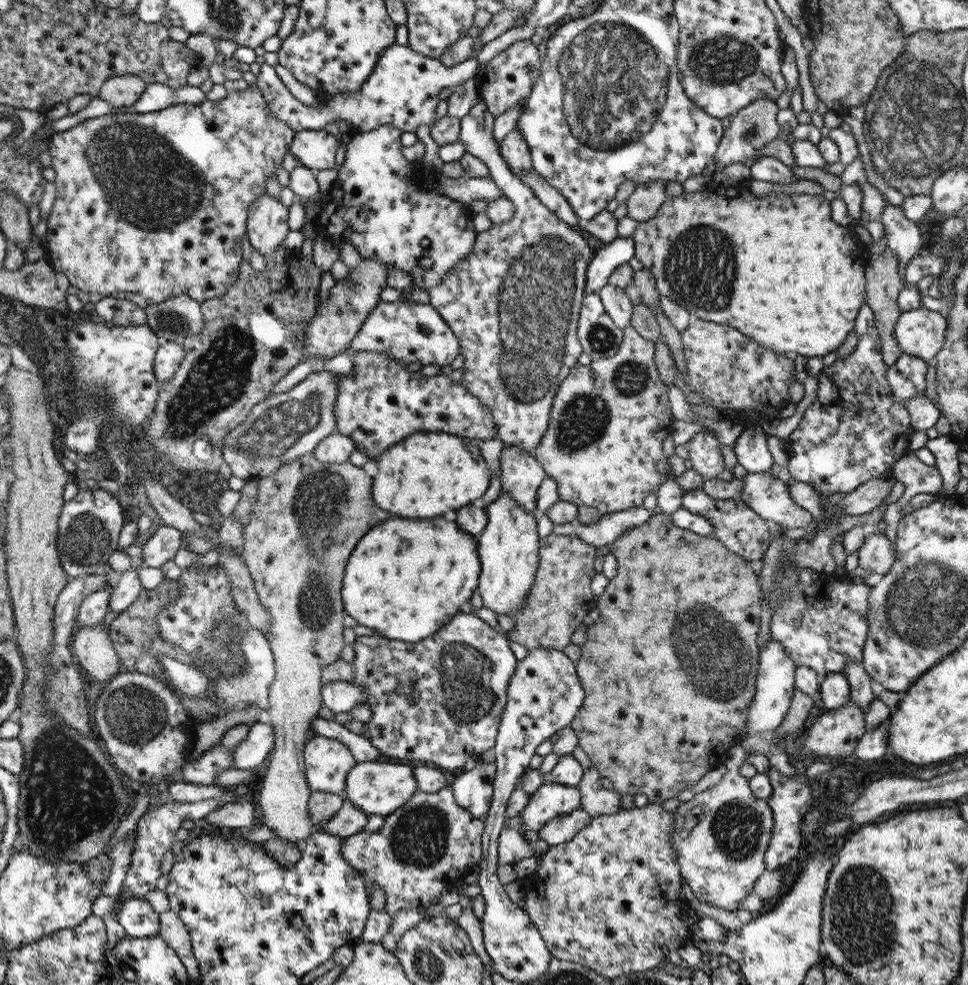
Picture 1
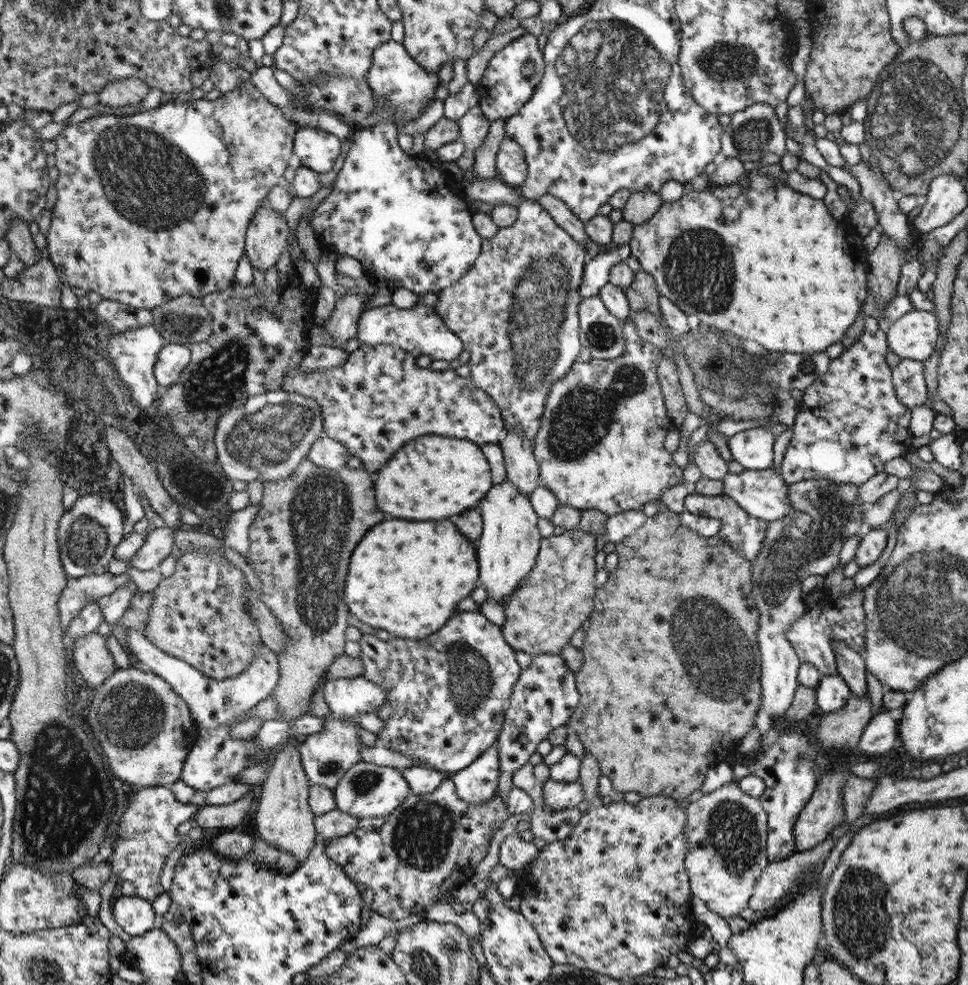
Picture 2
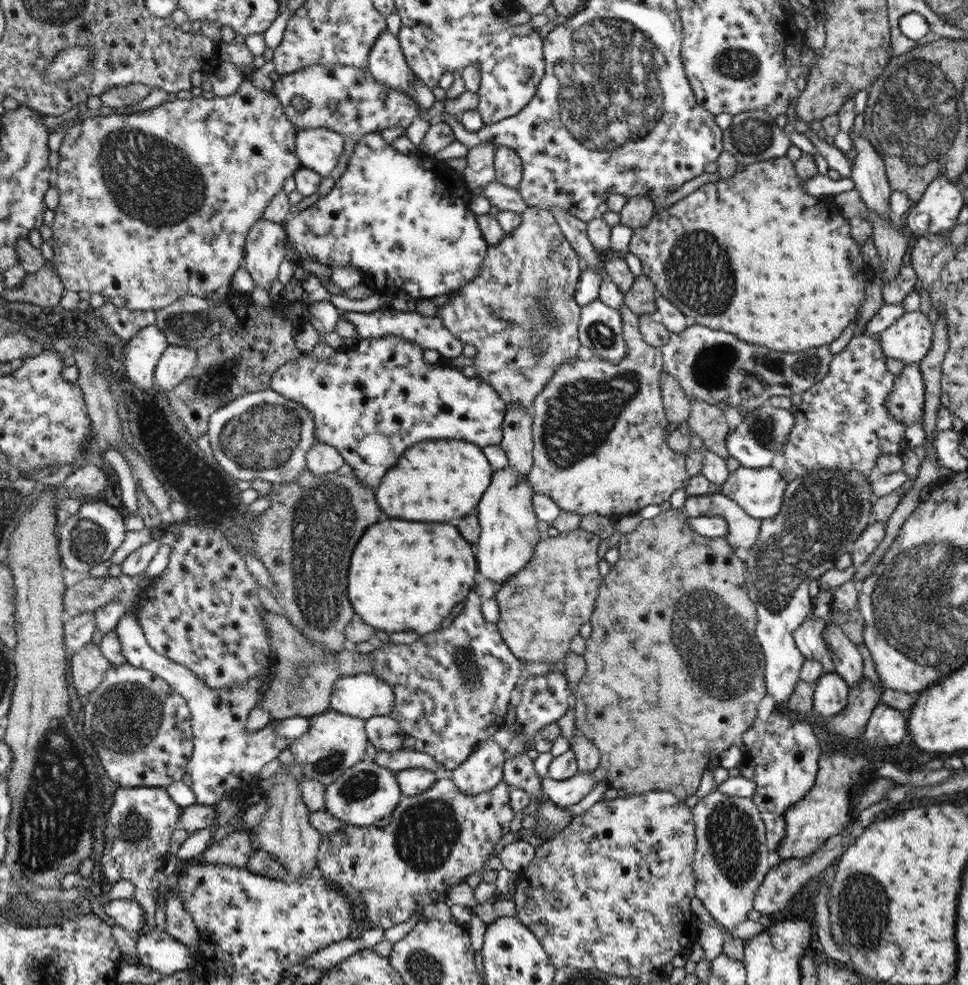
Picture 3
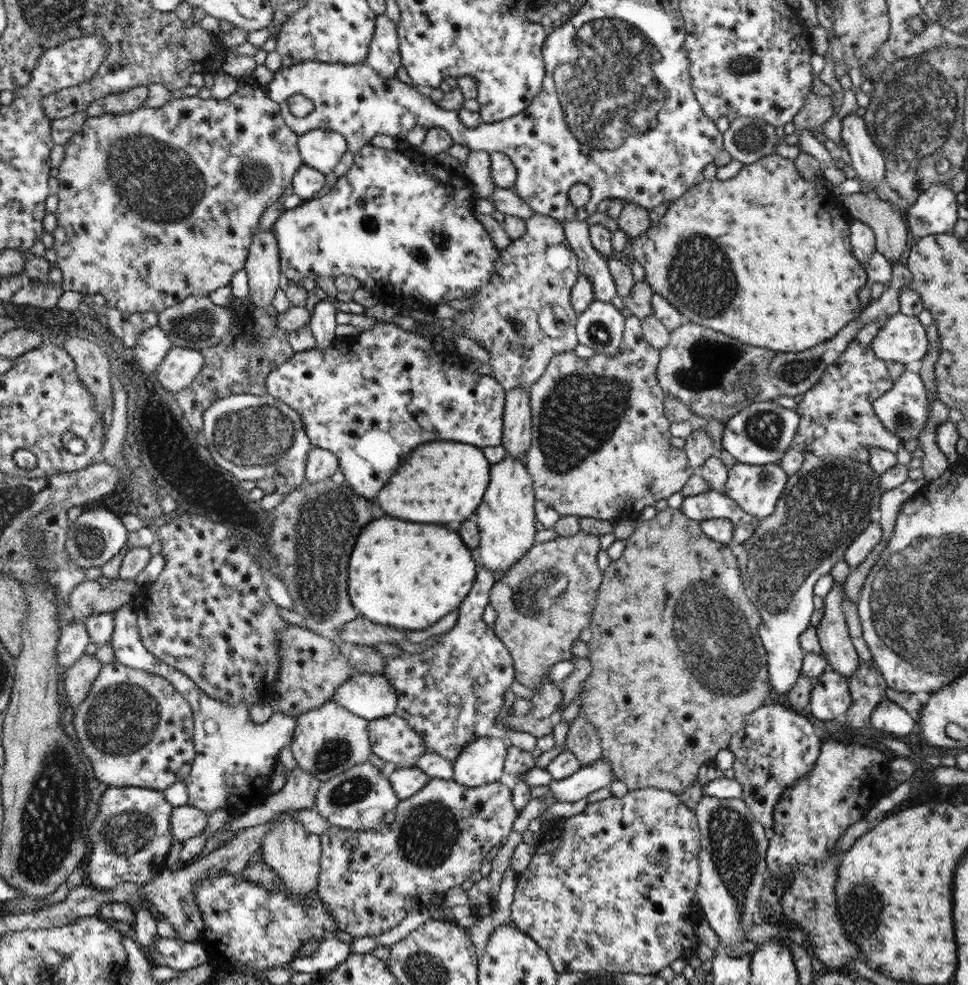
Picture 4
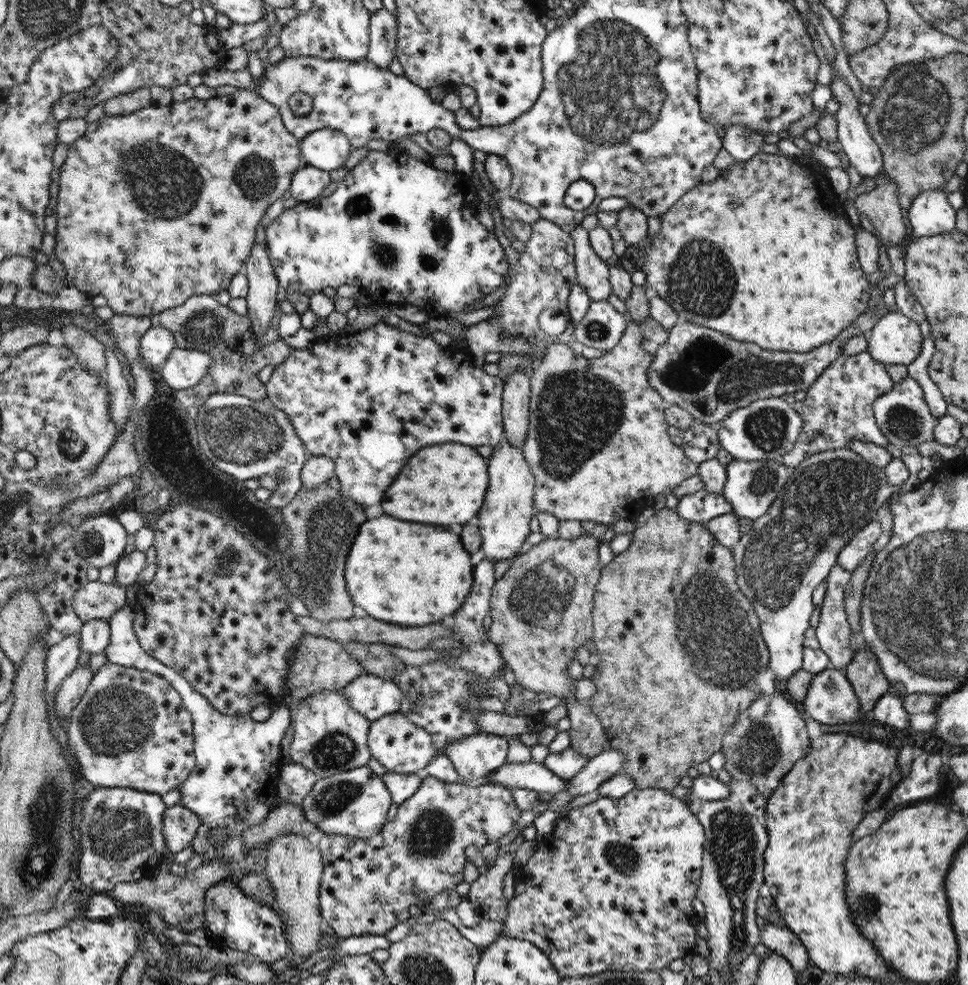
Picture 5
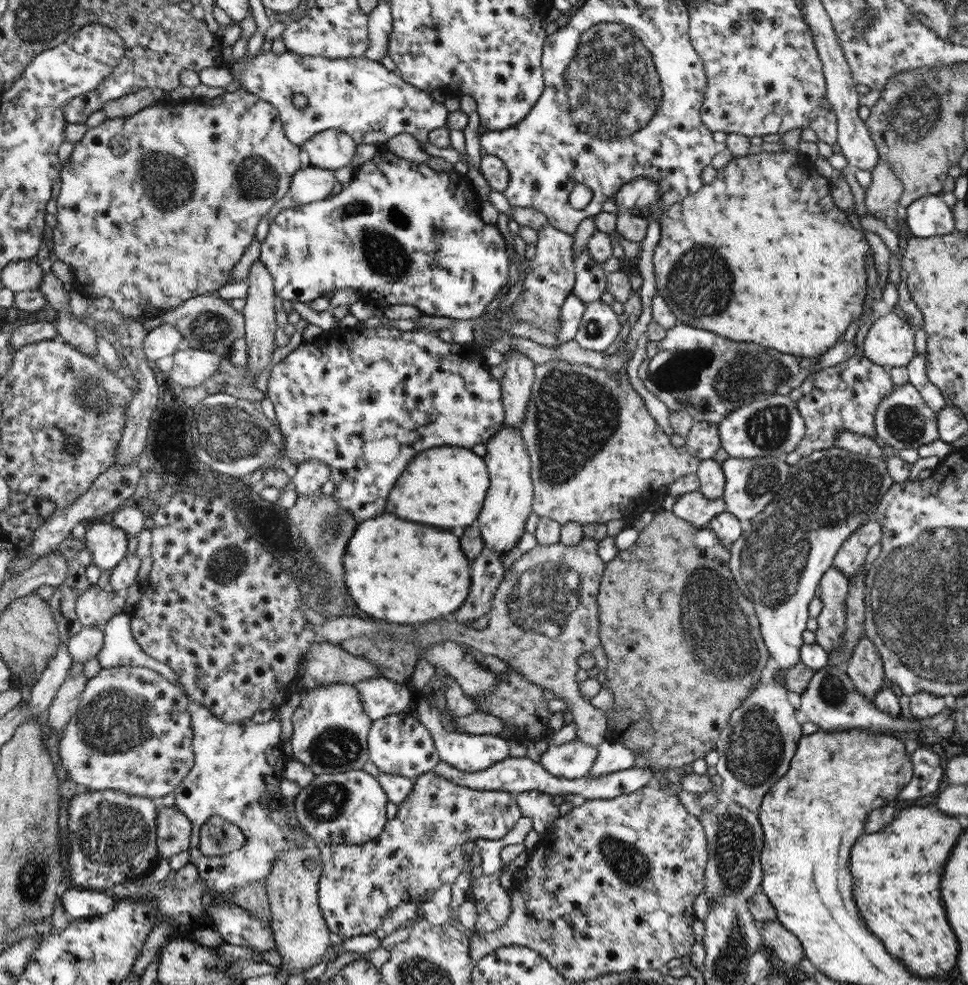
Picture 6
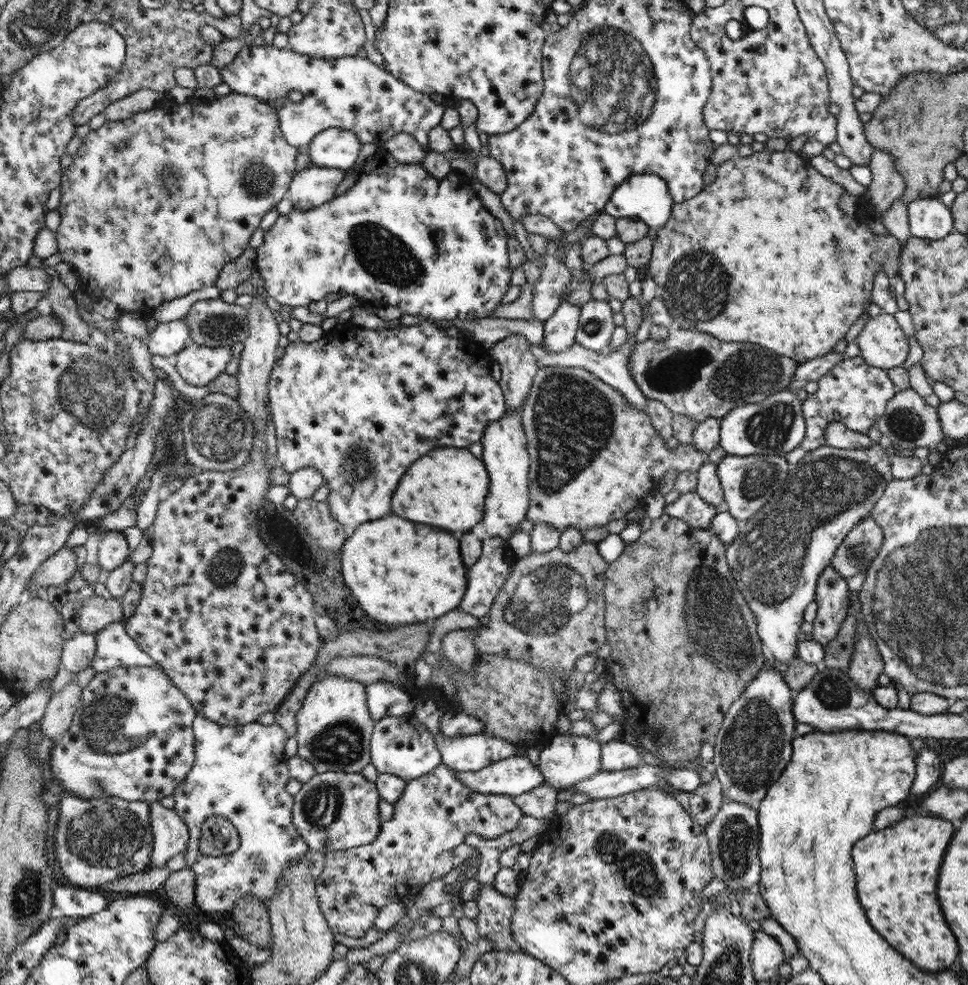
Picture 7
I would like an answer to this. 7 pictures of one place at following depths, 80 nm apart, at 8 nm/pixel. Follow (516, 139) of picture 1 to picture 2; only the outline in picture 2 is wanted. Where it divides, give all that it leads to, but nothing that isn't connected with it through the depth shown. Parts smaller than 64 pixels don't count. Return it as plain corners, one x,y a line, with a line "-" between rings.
504,138
500,143
495,167
499,178
508,186
521,185
527,175
524,150
513,138

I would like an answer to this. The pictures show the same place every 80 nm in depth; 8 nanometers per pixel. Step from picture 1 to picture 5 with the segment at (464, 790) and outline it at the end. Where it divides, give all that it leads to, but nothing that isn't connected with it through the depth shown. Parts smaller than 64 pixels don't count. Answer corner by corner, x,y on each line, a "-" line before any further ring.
480,732
447,742
442,749
462,782
478,784
506,762
509,738

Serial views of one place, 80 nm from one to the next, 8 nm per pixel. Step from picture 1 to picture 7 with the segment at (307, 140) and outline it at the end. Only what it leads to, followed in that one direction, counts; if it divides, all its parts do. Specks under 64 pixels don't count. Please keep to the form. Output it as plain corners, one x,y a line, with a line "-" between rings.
329,128
313,138
308,154
312,165
347,170
356,162
360,148
362,144
354,131

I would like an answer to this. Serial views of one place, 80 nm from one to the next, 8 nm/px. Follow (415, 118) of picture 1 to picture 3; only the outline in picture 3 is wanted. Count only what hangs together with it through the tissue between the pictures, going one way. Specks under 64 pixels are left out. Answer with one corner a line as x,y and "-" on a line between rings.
384,29
369,54
369,65
366,67
373,77
383,85
400,89
403,93
415,96
412,82
419,80
410,70
401,49
400,39

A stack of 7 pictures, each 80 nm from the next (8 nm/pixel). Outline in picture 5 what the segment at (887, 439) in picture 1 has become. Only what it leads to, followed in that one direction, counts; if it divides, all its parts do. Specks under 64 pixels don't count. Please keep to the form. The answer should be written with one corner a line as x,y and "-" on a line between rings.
868,351
846,357
840,355
807,389
804,400
794,408
802,418
802,431
792,450
783,456
781,463
790,470
796,468
807,456
849,448
849,442
862,441
884,447
890,443
876,425
874,402
894,389
887,366
876,362

